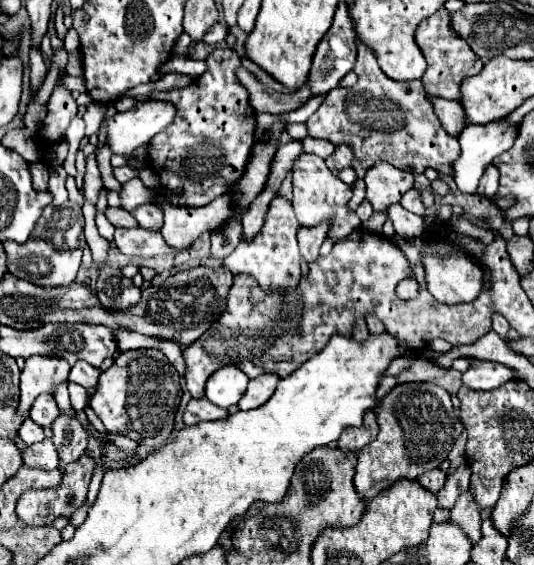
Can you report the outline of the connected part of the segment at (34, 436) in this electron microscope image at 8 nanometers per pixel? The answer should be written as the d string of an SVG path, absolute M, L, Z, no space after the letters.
M30 418L24 420L24 424L20 426L20 432L18 432L18 434L20 434L20 440L22 440L26 446L32 446L32 444L44 440L44 432L42 432L42 428L36 426L34 420L30 420Z

